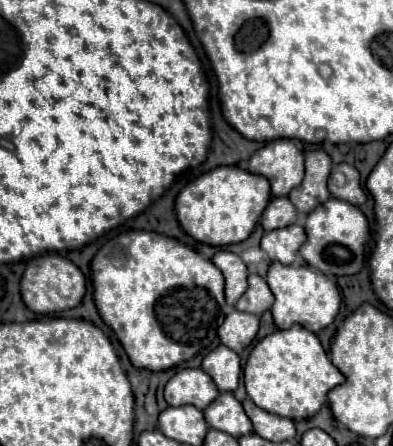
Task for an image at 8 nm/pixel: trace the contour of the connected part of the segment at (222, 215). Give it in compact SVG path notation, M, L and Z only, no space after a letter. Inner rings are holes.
M219 166L199 176L179 192L175 198L175 214L181 228L197 242L209 246L227 246L249 238L269 198L271 192L267 178L255 176L237 166Z

